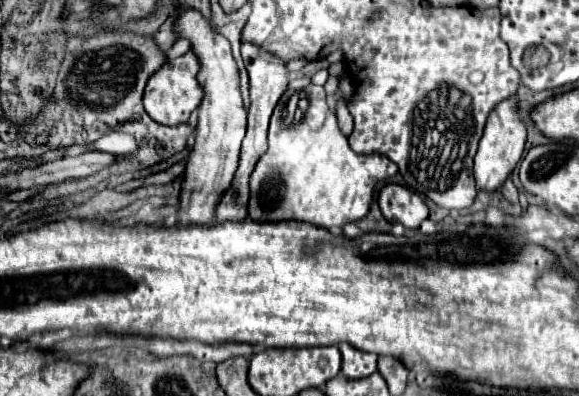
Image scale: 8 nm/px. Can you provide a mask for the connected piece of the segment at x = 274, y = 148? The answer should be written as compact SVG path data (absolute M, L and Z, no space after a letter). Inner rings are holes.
M311 84L305 88L305 96L309 106L303 118L295 120L287 112L287 98L281 100L273 114L269 150L259 158L251 174L249 218L255 222L301 220L341 232L343 224L355 222L369 212L375 185L395 175L398 167L385 155L372 153L366 157L351 149L348 137L337 124L337 114L327 108L323 86ZM331 150L335 150L335 156Z

